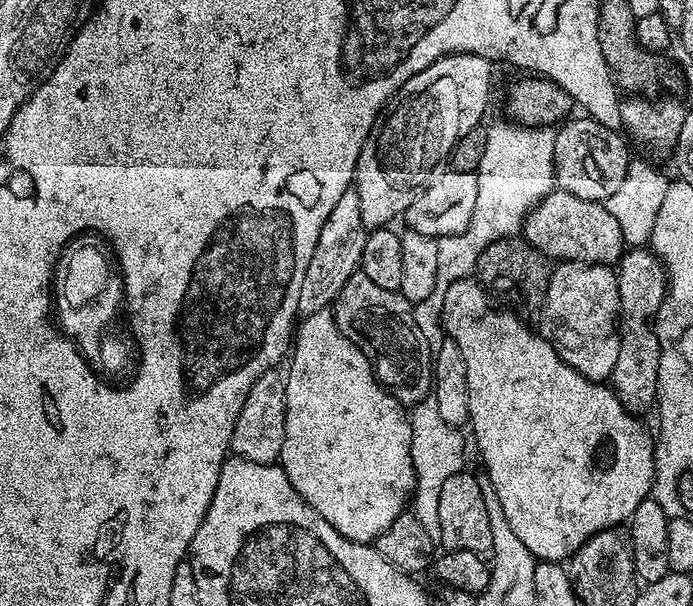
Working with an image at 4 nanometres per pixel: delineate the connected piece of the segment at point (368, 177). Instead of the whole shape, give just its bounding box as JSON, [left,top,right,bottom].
[354,52,494,230]

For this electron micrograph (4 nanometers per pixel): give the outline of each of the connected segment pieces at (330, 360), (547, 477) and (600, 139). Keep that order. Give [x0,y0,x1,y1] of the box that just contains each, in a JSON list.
[[279,308,416,544],[440,279,657,562],[554,118,630,202]]

